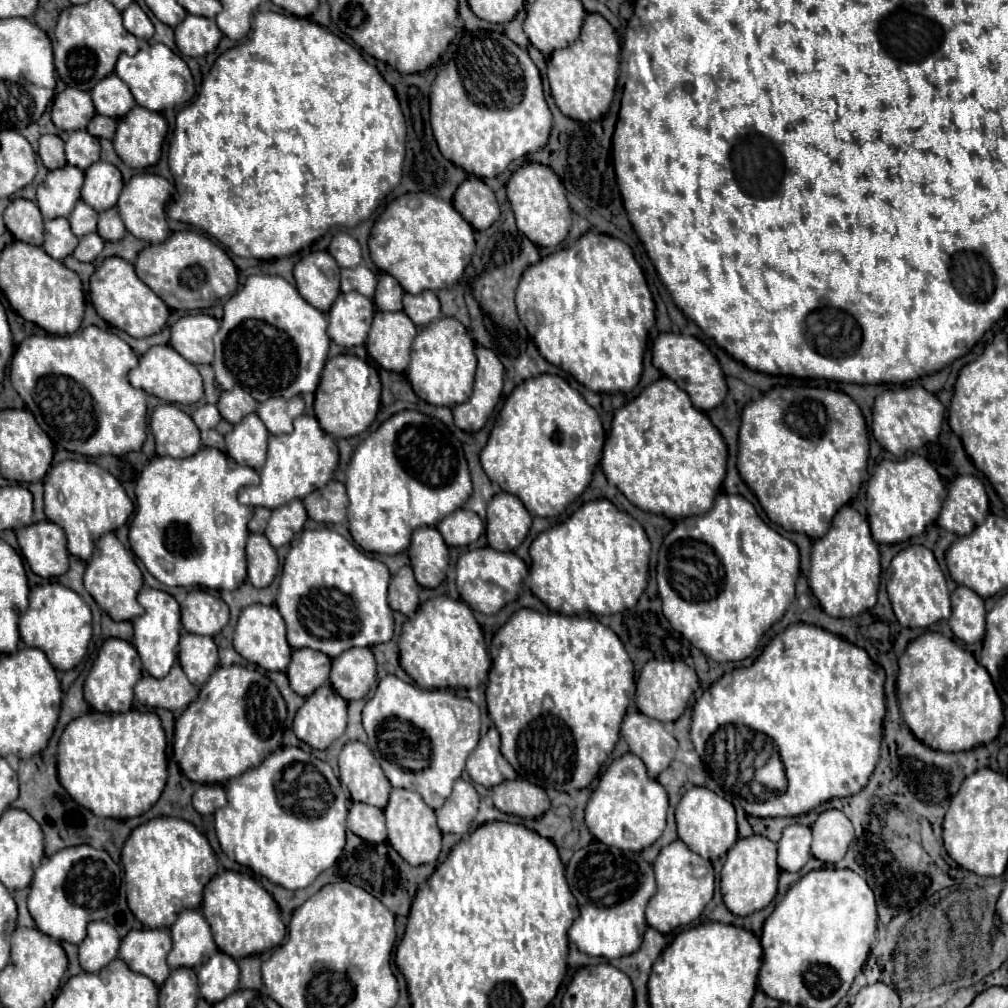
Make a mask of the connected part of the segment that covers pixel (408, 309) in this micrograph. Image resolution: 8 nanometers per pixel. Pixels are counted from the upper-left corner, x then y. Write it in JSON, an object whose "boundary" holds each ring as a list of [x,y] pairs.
{"boundary":[[[426,290],[422,294],[406,294],[404,298],[404,312],[410,314],[410,320],[416,326],[426,326],[432,320],[440,318],[440,300],[436,292]]]}

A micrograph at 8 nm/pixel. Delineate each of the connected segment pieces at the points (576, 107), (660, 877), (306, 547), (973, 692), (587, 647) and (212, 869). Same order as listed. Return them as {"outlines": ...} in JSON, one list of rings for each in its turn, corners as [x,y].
{"outlines":[[[[588,14],[584,18],[580,36],[574,44],[564,50],[554,50],[548,60],[548,82],[552,96],[562,114],[580,120],[600,120],[614,98],[614,88],[618,80],[620,64],[620,44],[614,28],[600,14]]],[[[674,840],[670,846],[664,846],[654,862],[656,886],[658,892],[650,898],[646,908],[646,920],[652,928],[662,934],[672,932],[678,926],[690,924],[696,920],[714,894],[714,870],[708,860],[692,852],[682,840]]],[[[318,528],[318,530],[304,530],[294,542],[290,552],[284,558],[284,568],[280,576],[276,608],[280,610],[286,630],[288,642],[292,648],[312,648],[320,650],[330,658],[336,658],[348,648],[370,648],[380,642],[388,642],[392,638],[394,620],[392,608],[388,606],[386,590],[390,582],[390,572],[384,562],[374,556],[364,554],[344,536],[334,530]]],[[[926,632],[908,644],[898,664],[896,694],[900,712],[920,742],[932,750],[960,752],[988,744],[998,736],[1004,722],[1002,702],[988,670],[980,666],[970,652],[942,634]]],[[[522,608],[522,610],[514,612],[510,616],[510,620],[496,632],[494,640],[498,640],[498,652],[496,652],[496,658],[492,660],[492,670],[490,670],[490,678],[488,678],[488,686],[486,686],[486,702],[488,702],[488,714],[494,720],[494,726],[502,738],[502,748],[500,748],[502,756],[514,766],[514,770],[518,772],[520,778],[524,778],[536,786],[542,786],[544,790],[570,792],[570,790],[588,786],[592,782],[592,778],[598,774],[600,766],[608,760],[608,756],[612,754],[612,750],[620,738],[620,724],[622,724],[622,718],[630,704],[628,690],[634,690],[634,666],[632,666],[628,652],[624,650],[624,644],[608,626],[600,624],[598,620],[580,618],[580,616],[564,616],[564,614],[556,614],[556,612],[542,614],[542,612],[536,612],[530,608]]],[[[160,816],[154,820],[148,820],[146,824],[140,824],[132,830],[128,840],[122,848],[122,864],[124,864],[124,878],[126,878],[126,894],[128,894],[128,906],[132,914],[144,924],[144,926],[166,926],[170,928],[174,924],[174,918],[186,908],[198,908],[202,902],[202,890],[206,882],[216,874],[218,862],[216,856],[206,840],[204,834],[196,830],[194,824],[182,820],[182,818],[168,818]]]]}

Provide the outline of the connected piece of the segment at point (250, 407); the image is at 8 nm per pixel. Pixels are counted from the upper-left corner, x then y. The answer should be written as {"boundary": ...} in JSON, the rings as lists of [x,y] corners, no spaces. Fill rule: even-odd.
{"boundary":[[[236,386],[232,390],[222,392],[218,400],[218,410],[224,420],[228,420],[230,424],[238,424],[240,418],[256,410],[256,400],[250,394],[246,394],[240,386]]]}

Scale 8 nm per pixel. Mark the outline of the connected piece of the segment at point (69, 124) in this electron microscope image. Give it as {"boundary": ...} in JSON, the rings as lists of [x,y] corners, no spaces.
{"boundary":[[[66,88],[54,98],[52,122],[62,130],[84,130],[94,116],[94,104],[88,92]]]}

